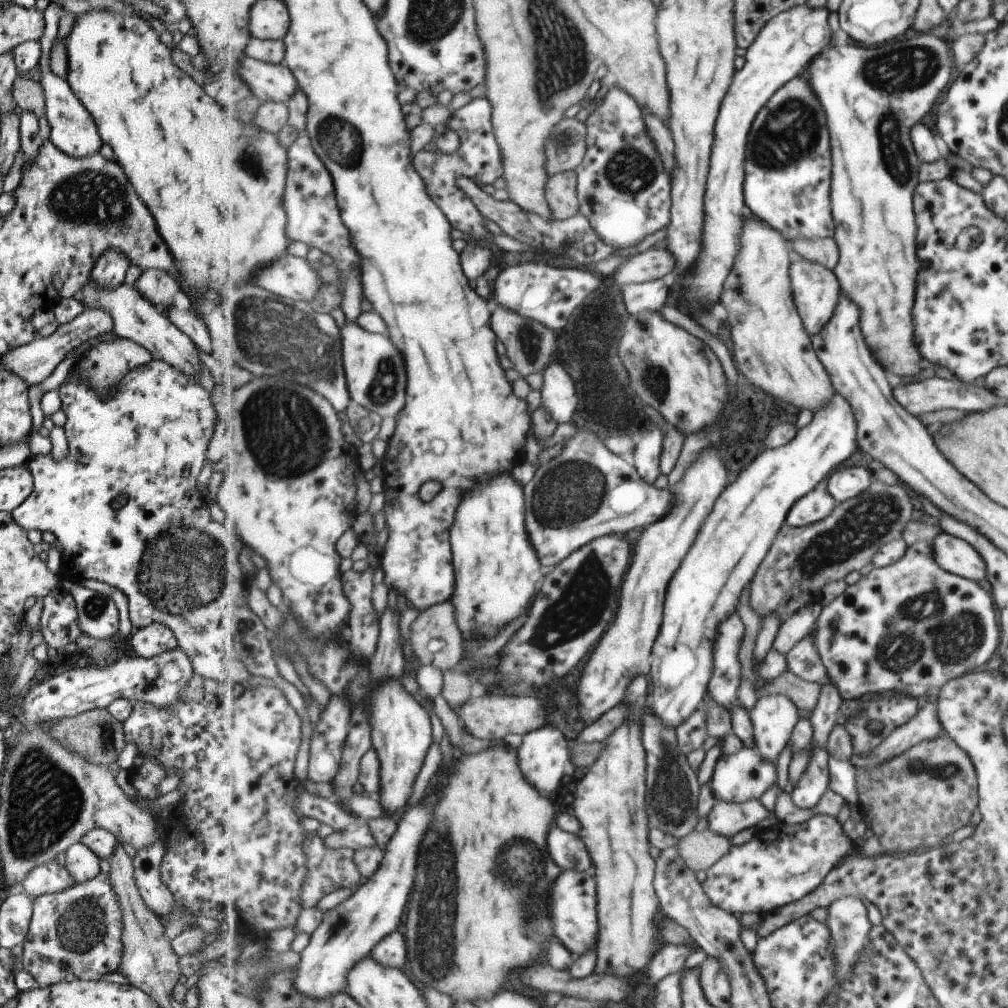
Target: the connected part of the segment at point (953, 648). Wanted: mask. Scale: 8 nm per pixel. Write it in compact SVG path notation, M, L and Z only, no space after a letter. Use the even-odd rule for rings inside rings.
M921 540L908 546L897 562L874 568L824 606L814 643L827 667L830 682L837 687L843 700L860 700L869 692L891 691L893 687L907 684L941 686L959 674L979 669L991 658L1000 638L991 599L975 582L945 572L932 556L931 542ZM917 600L921 600L924 607L920 612L915 612Z

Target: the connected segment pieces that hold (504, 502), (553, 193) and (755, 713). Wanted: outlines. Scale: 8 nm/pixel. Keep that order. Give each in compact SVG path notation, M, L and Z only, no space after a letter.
M510 472L492 477L489 484L476 486L475 490L464 495L456 512L456 523L452 526L450 539L456 572L456 591L451 602L456 608L456 621L465 640L482 642L495 638L507 624L519 616L526 617L536 598L537 582L545 577L547 570L537 556L528 533L524 487L513 480Z
M577 171L551 175L546 184L546 197L555 219L565 220L579 213Z
M769 695L758 699L750 715L756 746L765 759L777 762L800 722L799 712L798 706L785 695Z

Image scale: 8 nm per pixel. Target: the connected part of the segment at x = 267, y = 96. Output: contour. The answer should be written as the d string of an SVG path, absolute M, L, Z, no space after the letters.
M245 54L240 61L238 72L238 76L255 92L254 103L287 103L299 90L294 72L281 63L266 63Z

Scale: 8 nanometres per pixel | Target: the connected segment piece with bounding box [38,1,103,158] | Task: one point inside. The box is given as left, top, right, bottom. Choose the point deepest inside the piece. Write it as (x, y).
(72, 131)

